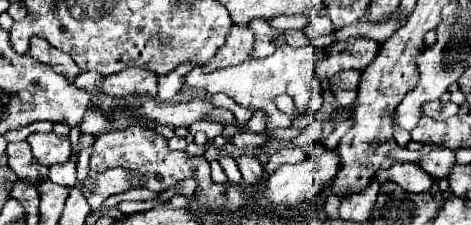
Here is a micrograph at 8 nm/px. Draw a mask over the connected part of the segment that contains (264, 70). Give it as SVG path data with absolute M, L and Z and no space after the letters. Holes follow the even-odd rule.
M289 44L279 46L271 56L265 58L251 58L245 60L239 66L229 66L229 68L219 68L213 72L203 72L201 66L195 66L189 74L185 74L185 84L197 90L207 90L209 94L227 94L233 98L237 104L261 110L269 116L267 128L291 128L293 120L297 116L307 114L309 110L309 98L311 98L311 74L317 64L325 56L323 48L317 46L305 46L305 48L291 48ZM279 94L289 94L295 100L297 114L285 114L275 106L275 98Z

